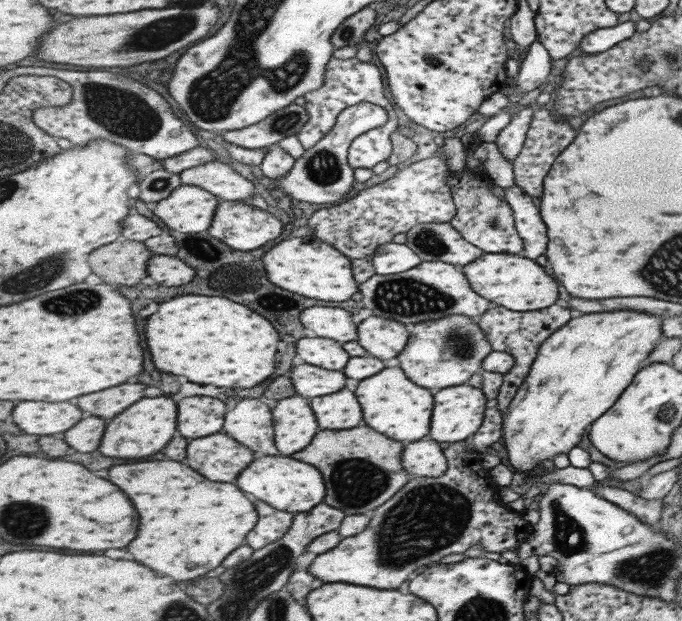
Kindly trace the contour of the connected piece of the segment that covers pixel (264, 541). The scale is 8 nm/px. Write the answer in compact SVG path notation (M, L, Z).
M255 500L255 504L259 504L261 520L259 520L259 528L255 528L255 532L251 532L251 540L247 540L247 542L255 550L259 550L287 535L287 530L293 524L293 514L281 512L281 510L273 508L271 504L263 504L261 500Z

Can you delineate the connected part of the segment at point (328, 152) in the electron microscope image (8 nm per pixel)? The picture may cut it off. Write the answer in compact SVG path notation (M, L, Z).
M366 102L347 108L339 115L338 124L315 147L305 149L287 176L281 180L273 178L275 186L292 199L311 204L339 204L346 203L349 196L353 198L351 192L355 188L355 174L349 163L351 144L361 134L384 126L389 121L389 112L382 106Z

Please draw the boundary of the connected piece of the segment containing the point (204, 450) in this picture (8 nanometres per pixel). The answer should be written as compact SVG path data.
M223 432L193 440L187 456L187 464L199 468L203 476L215 482L237 480L239 472L243 472L253 460L255 452L251 448Z

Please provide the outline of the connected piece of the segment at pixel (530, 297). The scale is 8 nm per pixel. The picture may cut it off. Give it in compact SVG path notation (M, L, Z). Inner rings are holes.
M484 253L473 263L463 267L475 292L495 305L517 312L529 312L549 308L559 300L559 282L547 274L543 266L539 266L531 258L521 258L511 253Z

